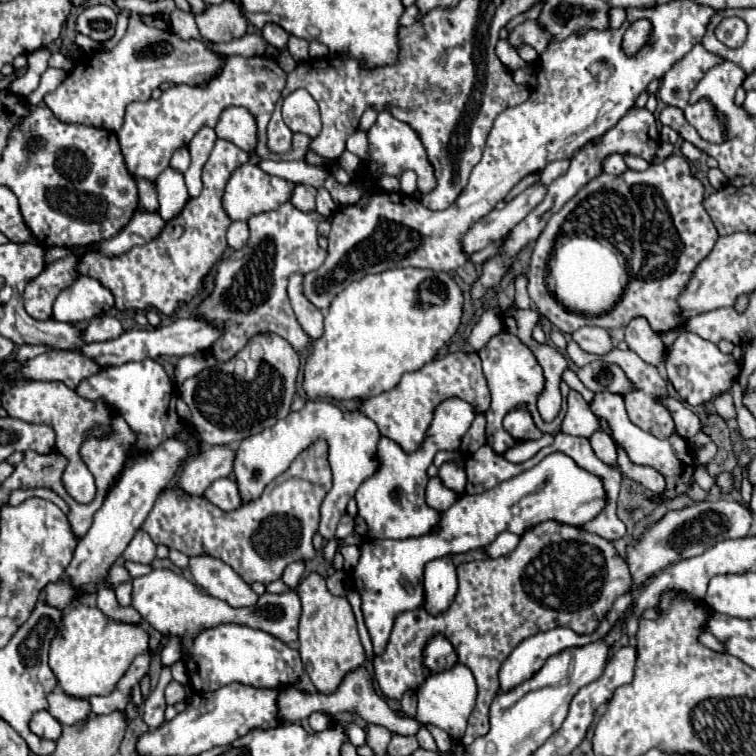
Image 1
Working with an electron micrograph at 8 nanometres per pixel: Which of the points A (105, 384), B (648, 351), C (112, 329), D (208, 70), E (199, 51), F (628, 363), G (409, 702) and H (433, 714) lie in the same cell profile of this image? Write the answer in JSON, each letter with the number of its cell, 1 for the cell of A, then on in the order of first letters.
{"A":1,"B":2,"C":3,"D":4,"E":4,"F":5,"G":6,"H":7}

